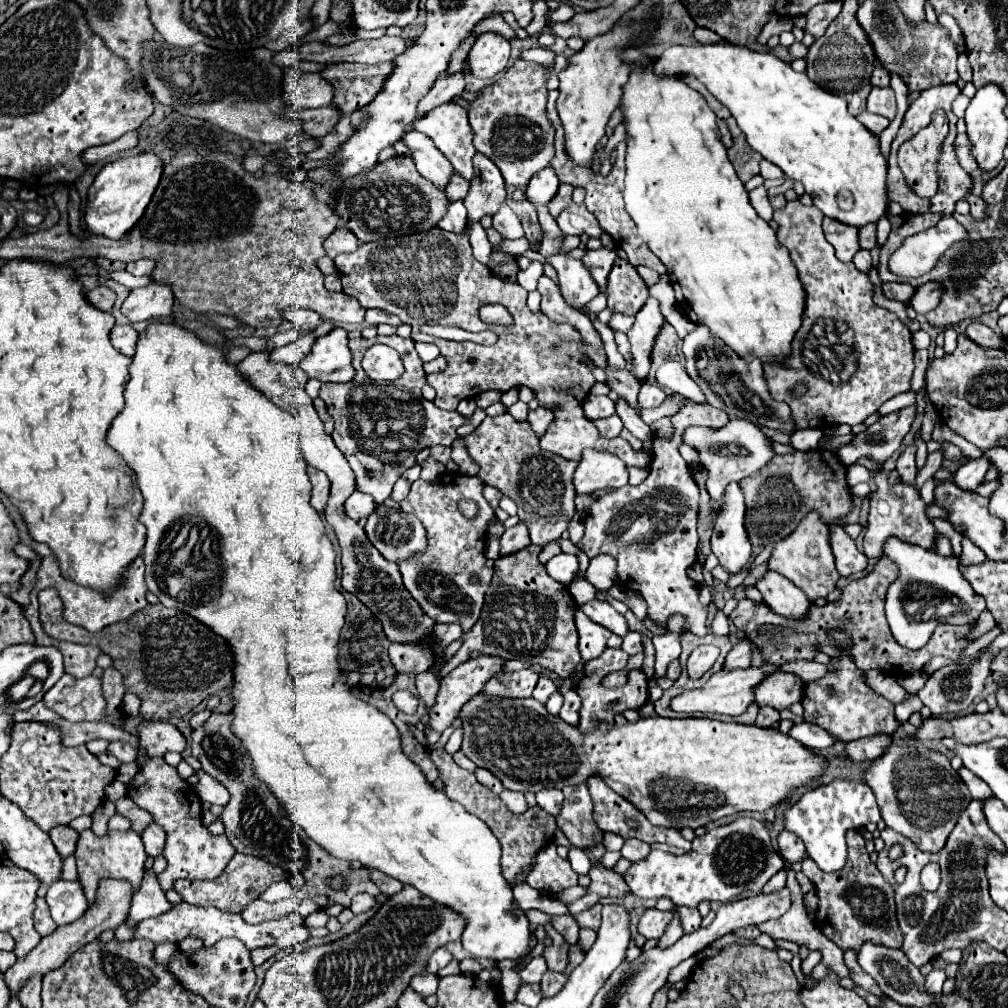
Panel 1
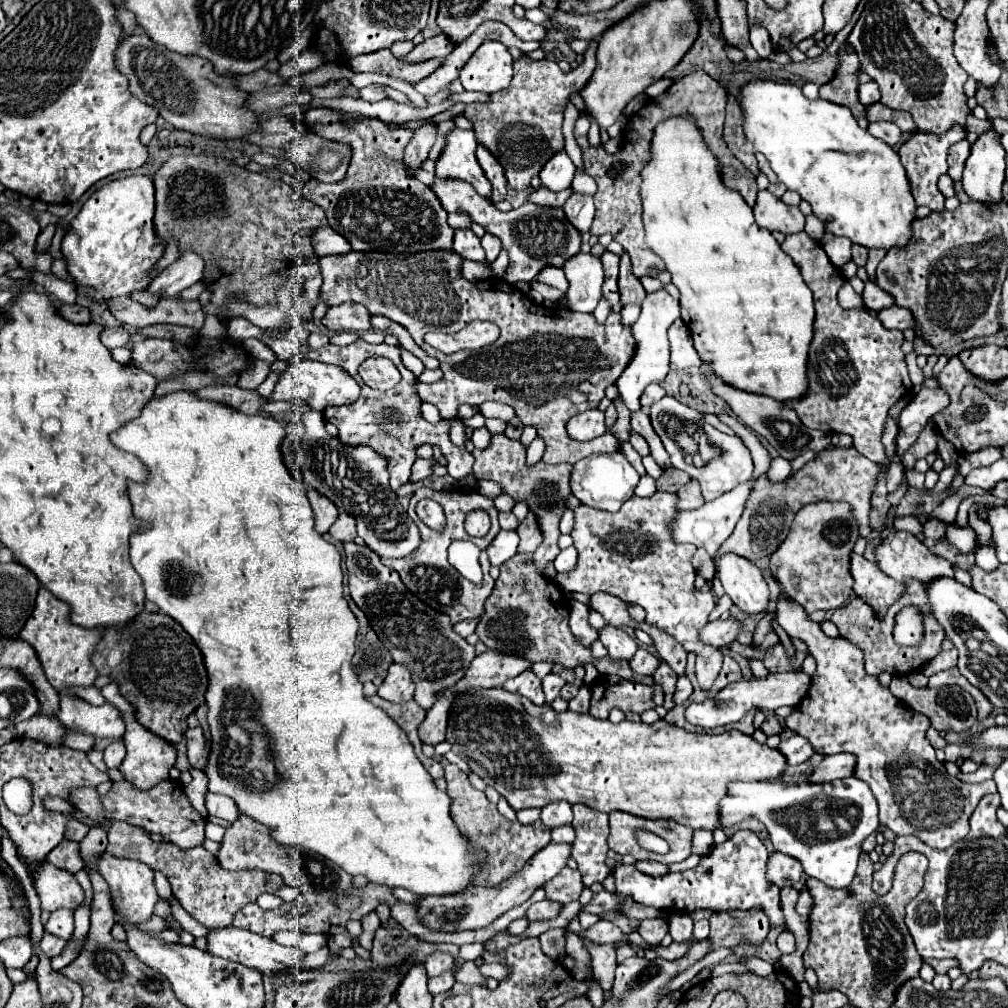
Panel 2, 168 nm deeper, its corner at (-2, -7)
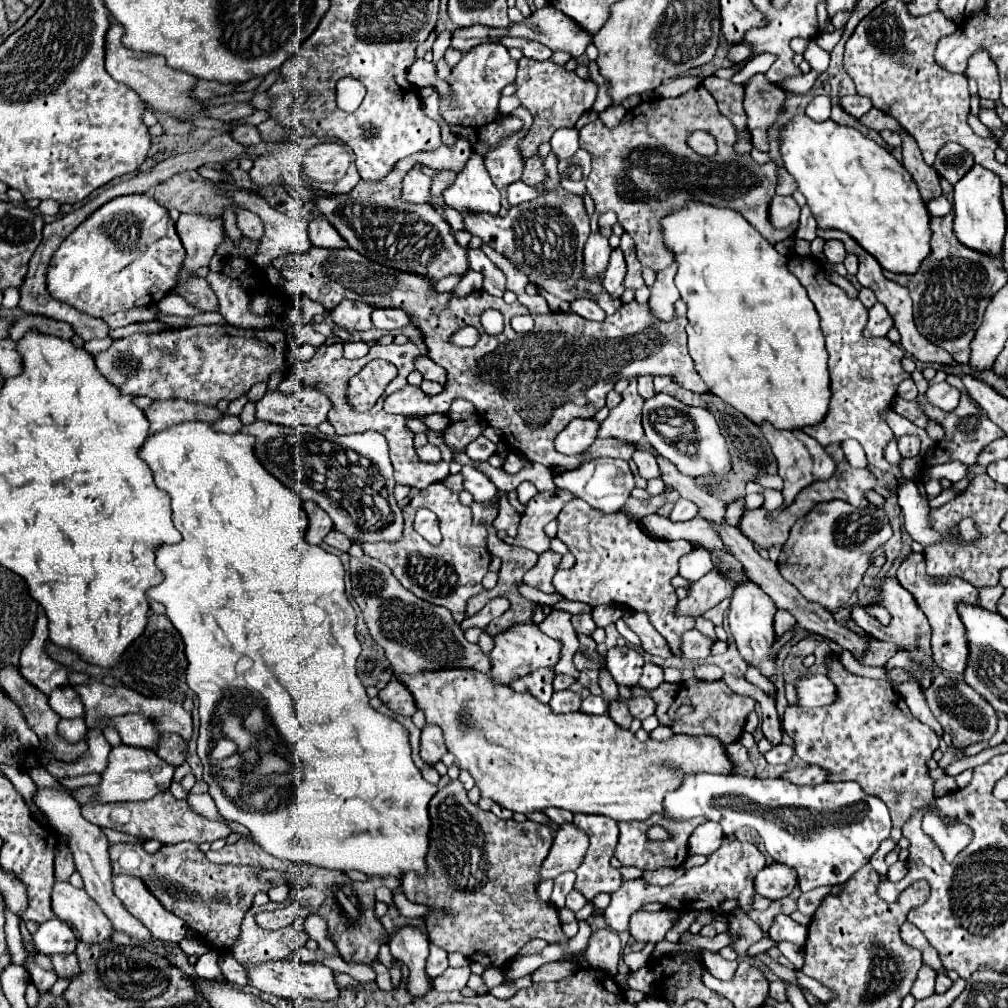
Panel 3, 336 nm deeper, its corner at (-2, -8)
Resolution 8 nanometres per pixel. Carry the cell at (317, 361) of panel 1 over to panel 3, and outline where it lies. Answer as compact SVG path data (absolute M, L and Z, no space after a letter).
M304 388L296 394L282 394L282 392L266 392L262 400L258 400L256 404L256 420L262 422L272 422L272 424L282 424L282 426L292 426L292 428L300 428L300 426L318 426L326 420L330 408L330 400L326 400L326 396L322 396L318 390L314 388Z

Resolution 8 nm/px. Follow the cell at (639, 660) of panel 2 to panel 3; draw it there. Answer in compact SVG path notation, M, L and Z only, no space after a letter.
M644 664L644 672L642 672L642 678L640 678L640 686L644 690L654 690L658 688L660 684L664 682L664 674L662 674L662 668L656 666L656 664Z

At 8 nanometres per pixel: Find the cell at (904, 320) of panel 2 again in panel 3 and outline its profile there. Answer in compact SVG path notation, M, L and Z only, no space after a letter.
M876 302L872 308L870 308L870 318L868 318L868 324L864 328L864 334L866 336L886 336L888 330L894 326L892 324L894 320L890 320L890 314L888 310Z

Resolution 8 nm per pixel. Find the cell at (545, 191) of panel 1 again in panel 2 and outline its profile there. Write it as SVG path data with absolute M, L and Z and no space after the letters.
M560 151L558 155L554 155L554 159L550 159L550 163L546 163L546 167L542 167L540 183L550 191L562 191L570 187L574 173L576 173L574 163L564 151Z

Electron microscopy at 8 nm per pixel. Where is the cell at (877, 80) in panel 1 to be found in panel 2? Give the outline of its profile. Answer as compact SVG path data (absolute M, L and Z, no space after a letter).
M870 79L870 81L866 81L866 83L862 83L862 85L858 87L858 97L860 97L860 103L862 103L862 105L872 105L872 103L880 101L880 89L878 89L878 85L872 83L872 79Z

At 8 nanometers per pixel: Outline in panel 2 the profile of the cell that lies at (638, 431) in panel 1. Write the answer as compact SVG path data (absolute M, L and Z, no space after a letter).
M630 431L630 443L632 443L632 447L644 457L644 455L648 455L648 443L646 443L646 439L642 437L642 435L638 435L636 431Z

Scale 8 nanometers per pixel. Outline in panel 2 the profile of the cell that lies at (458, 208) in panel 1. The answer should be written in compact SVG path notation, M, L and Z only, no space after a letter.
M456 229L454 231L454 251L464 259L484 261L484 251L480 247L480 239L474 235L472 229Z

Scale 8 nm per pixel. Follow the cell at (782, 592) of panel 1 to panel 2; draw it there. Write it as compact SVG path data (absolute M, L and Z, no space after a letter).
M780 595L776 601L776 621L790 637L802 639L818 663L818 669L812 675L810 691L794 707L792 715L784 719L786 727L790 727L794 733L802 737L808 737L816 753L824 755L834 755L840 751L854 753L858 759L854 775L864 783L868 783L872 795L880 805L880 823L890 827L896 835L916 835L932 849L948 849L958 839L964 839L968 835L968 819L974 807L978 805L982 795L996 793L995 782L987 780L984 783L964 783L948 775L944 763L936 759L936 751L926 739L926 729L930 725L926 715L910 711L910 707L906 707L900 699L896 699L888 687L882 687L876 677L868 675L864 671L864 653L852 641L844 637L832 639L824 635L820 625L808 619L804 607L800 603L794 603L794 599L786 595Z

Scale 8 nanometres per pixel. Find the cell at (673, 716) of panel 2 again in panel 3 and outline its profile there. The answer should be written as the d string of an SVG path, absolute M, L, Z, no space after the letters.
M693 677L680 684L678 694L676 694L674 704L670 706L668 714L674 716L674 714L676 714L676 708L680 708L682 704L692 704L692 706L694 706L694 712L688 714L688 716L682 716L682 718L672 726L672 730L674 730L676 734L714 736L714 738L718 738L722 744L730 744L730 742L736 742L736 740L740 738L740 734L742 734L742 730L744 730L744 724L746 724L746 716L754 710L756 700L734 694L734 692L726 686L726 682L722 682L722 680L704 682Z

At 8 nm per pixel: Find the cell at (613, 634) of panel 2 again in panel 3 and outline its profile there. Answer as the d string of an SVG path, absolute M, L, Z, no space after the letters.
M616 646L608 652L606 658L606 668L610 670L612 678L616 680L618 686L626 686L626 688L638 686L642 666L644 666L642 654L630 646Z

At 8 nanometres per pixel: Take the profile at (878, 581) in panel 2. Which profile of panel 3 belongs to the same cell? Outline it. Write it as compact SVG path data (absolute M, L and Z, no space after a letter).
M886 578L884 584L880 586L880 600L878 604L882 604L890 614L892 614L892 622L888 626L882 626L878 620L874 620L872 616L868 616L866 608L858 606L852 610L852 620L870 636L874 636L876 640L882 642L890 642L894 646L898 646L900 650L908 650L912 662L918 666L918 670L912 670L910 678L916 680L920 684L922 690L926 690L934 676L930 674L930 668L934 664L932 660L932 648L930 648L930 624L926 624L926 616L922 616L922 610L918 608L918 604L914 604L914 600L910 600L910 592L906 592L896 578Z

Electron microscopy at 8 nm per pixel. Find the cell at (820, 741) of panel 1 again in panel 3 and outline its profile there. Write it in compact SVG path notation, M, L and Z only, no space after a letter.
M778 744L764 754L768 764L788 764L792 760L792 756L794 756L794 748L786 746L786 744Z

